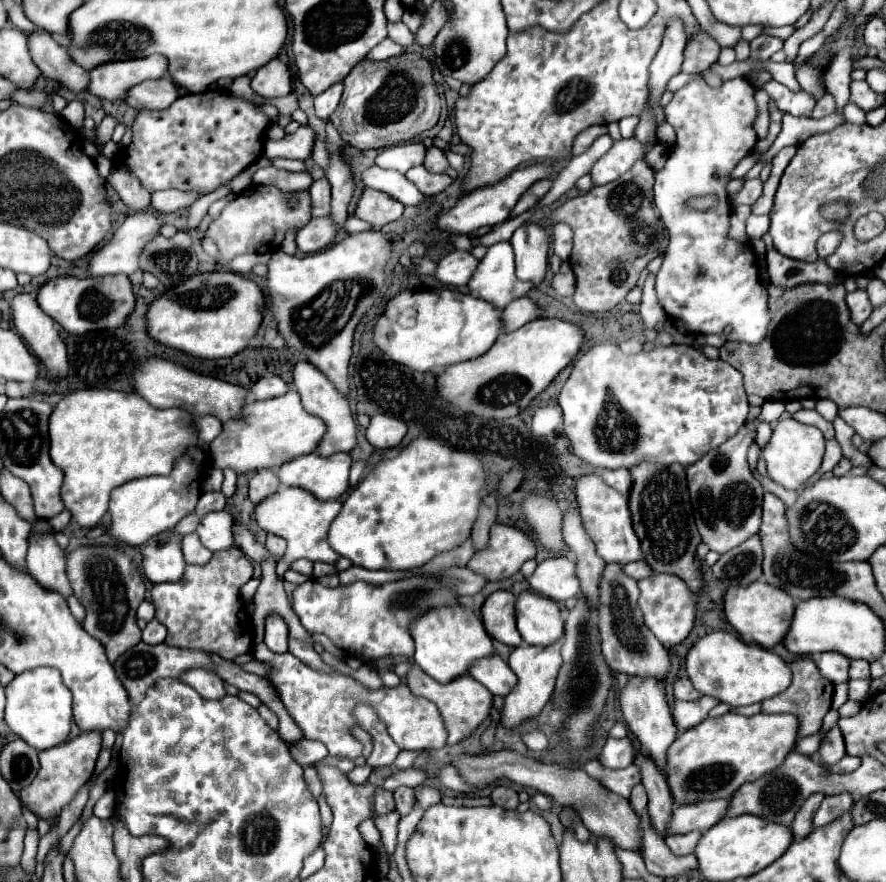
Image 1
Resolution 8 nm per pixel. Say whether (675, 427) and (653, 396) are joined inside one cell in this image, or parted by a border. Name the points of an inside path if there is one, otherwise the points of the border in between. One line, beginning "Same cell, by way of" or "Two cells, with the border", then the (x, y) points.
Same cell, by way of (646, 405)

